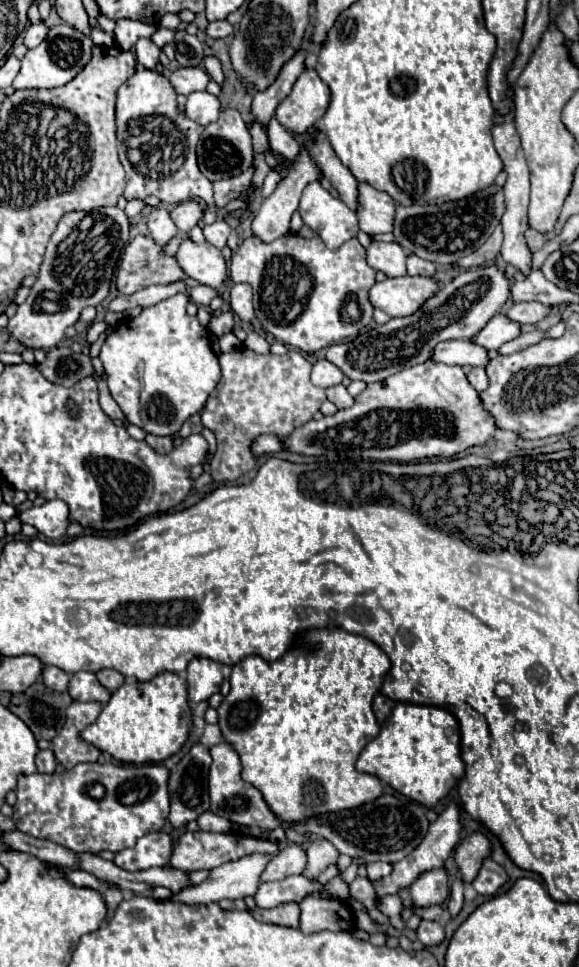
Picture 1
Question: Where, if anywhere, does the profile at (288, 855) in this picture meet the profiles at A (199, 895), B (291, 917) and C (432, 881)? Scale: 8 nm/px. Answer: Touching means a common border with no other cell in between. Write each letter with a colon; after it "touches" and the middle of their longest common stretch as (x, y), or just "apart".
A: touches (265, 868)
B: apart
C: apart

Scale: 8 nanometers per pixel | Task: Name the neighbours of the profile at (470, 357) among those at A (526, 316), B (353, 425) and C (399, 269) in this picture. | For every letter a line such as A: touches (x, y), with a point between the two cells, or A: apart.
A: apart
B: touches (448, 364)
C: apart

